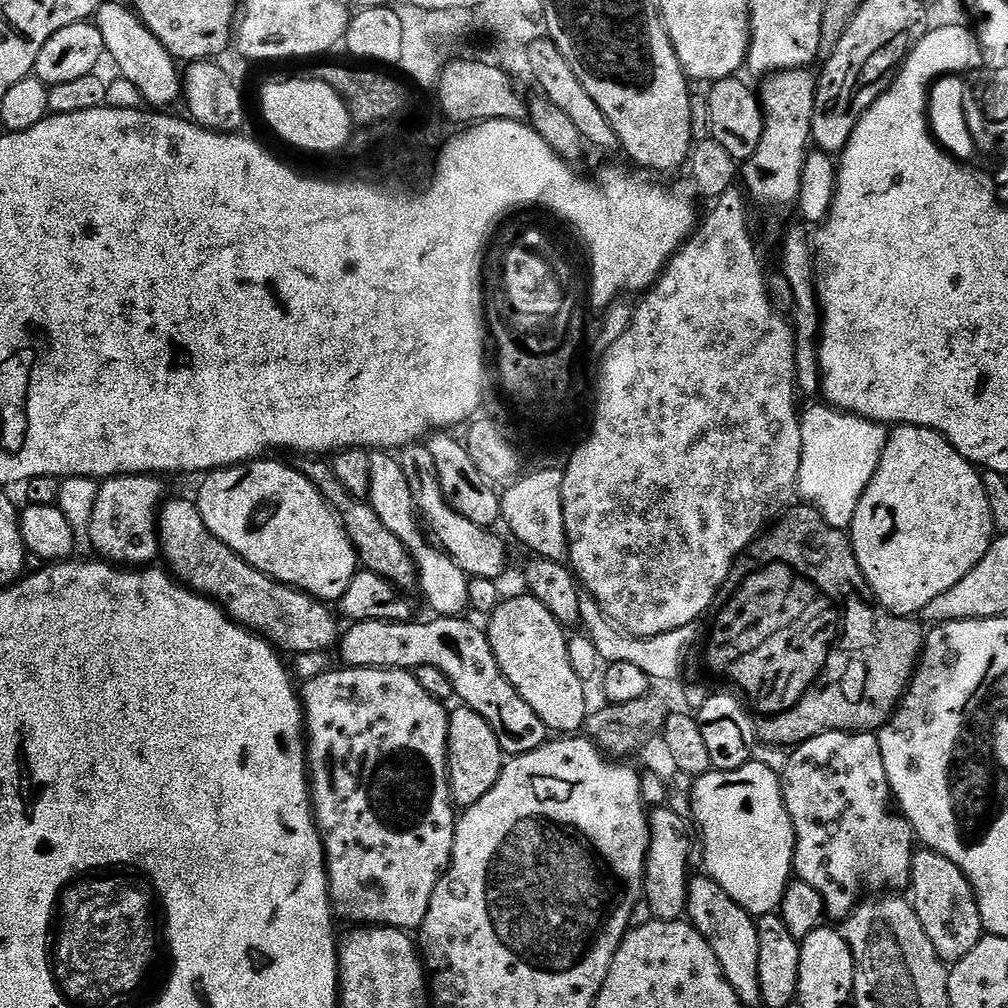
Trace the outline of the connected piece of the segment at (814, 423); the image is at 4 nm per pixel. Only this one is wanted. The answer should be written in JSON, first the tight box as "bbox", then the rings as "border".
{"bbox":[797,405,889,531],"border":[[[821,405],[803,411],[801,415],[803,450],[797,493],[816,508],[831,528],[847,531],[857,512],[861,494],[877,472],[889,433],[875,421]]]}

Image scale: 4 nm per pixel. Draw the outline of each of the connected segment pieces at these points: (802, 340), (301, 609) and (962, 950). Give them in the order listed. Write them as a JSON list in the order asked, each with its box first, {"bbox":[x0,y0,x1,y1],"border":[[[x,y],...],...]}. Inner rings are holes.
[{"bbox":[783,227,822,396],"border":[[[803,227],[787,229],[783,237],[784,242],[784,276],[788,279],[788,288],[792,291],[792,300],[796,305],[792,308],[790,323],[796,338],[796,382],[801,393],[812,396],[821,391],[820,387],[820,333],[822,331],[822,313],[820,311],[820,295],[816,293],[816,273],[814,271],[814,248],[808,241],[808,236],[803,232]]]},{"bbox":[158,500,342,655],"border":[[[172,500],[159,509],[158,531],[160,534],[160,556],[167,571],[179,580],[185,588],[191,588],[200,596],[206,596],[216,601],[237,624],[244,625],[249,632],[263,636],[269,644],[275,646],[281,653],[302,655],[310,651],[332,650],[340,643],[342,635],[342,620],[335,611],[332,612],[325,601],[314,598],[300,588],[292,588],[288,584],[278,582],[247,564],[230,546],[226,546],[210,530],[206,530],[206,522],[202,522],[202,514],[196,509],[195,503],[188,500]]]},{"bbox":[910,850,985,966],"border":[[[920,850],[913,855],[910,899],[922,922],[922,930],[926,930],[926,938],[934,942],[938,958],[946,966],[966,958],[966,954],[970,954],[970,950],[974,950],[985,935],[972,883],[966,874],[962,874],[962,870],[958,870],[958,866],[954,866],[954,862],[950,862],[950,858],[942,854]]]}]

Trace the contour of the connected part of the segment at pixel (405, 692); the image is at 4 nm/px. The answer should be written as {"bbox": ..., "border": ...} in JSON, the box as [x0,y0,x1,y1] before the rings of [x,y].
{"bbox":[302,666,457,930],"border":[[[336,666],[323,676],[314,677],[313,680],[305,680],[302,684],[302,707],[304,710],[304,726],[306,729],[306,751],[308,754],[308,767],[310,769],[310,791],[312,793],[312,811],[316,818],[316,826],[320,829],[320,839],[324,842],[324,851],[328,862],[328,887],[332,890],[332,902],[337,917],[345,916],[356,926],[383,926],[386,928],[399,928],[401,930],[418,930],[424,925],[426,910],[430,906],[430,898],[434,894],[436,884],[444,875],[449,864],[452,863],[452,847],[456,837],[457,809],[452,799],[452,787],[448,785],[448,717],[449,709],[441,701],[430,698],[422,686],[418,686],[415,675],[411,671],[402,668],[350,668]]]}

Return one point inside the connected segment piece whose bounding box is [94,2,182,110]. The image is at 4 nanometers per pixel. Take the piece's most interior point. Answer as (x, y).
(143, 60)

